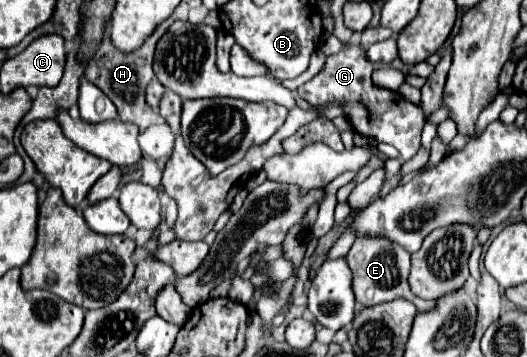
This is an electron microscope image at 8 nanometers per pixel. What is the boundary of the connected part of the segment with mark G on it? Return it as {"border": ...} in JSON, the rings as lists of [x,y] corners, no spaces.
{"border":[[[345,44],[337,54],[329,56],[323,70],[309,82],[297,88],[297,94],[315,106],[331,104],[345,110],[345,118],[353,124],[355,132],[395,146],[403,160],[413,158],[421,148],[421,132],[425,126],[425,114],[419,106],[405,100],[399,92],[391,92],[373,84],[371,80],[373,64],[365,56],[363,46]]]}

